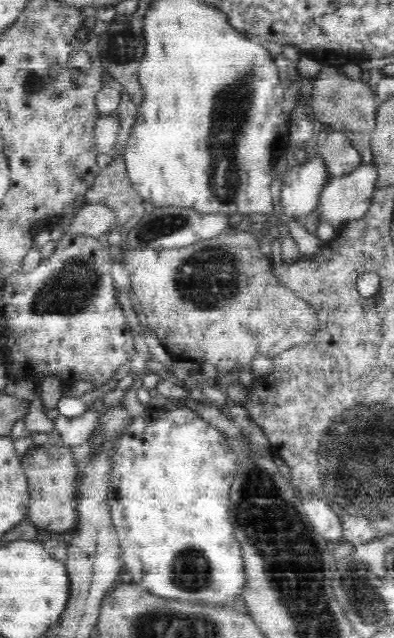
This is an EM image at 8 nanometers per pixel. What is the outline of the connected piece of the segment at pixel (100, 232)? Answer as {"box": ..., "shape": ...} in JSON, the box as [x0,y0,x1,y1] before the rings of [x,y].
{"box":[70,203,118,238],"shape":[[[104,203],[82,207],[73,220],[70,232],[102,238],[118,224],[115,212]]]}

